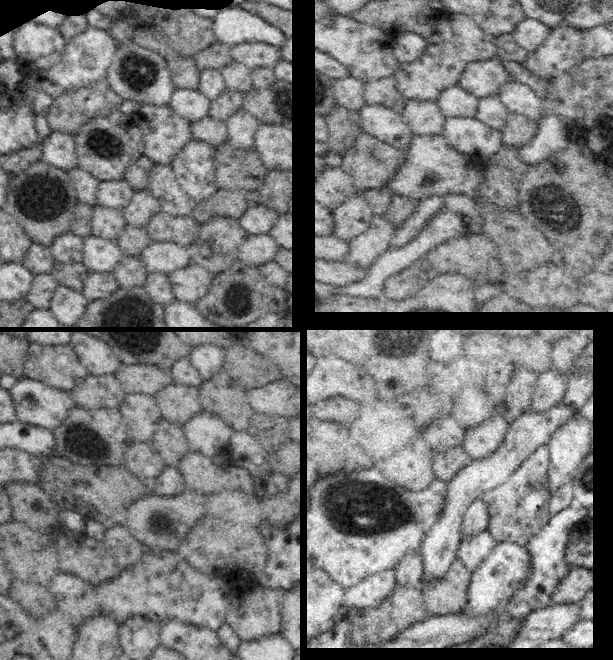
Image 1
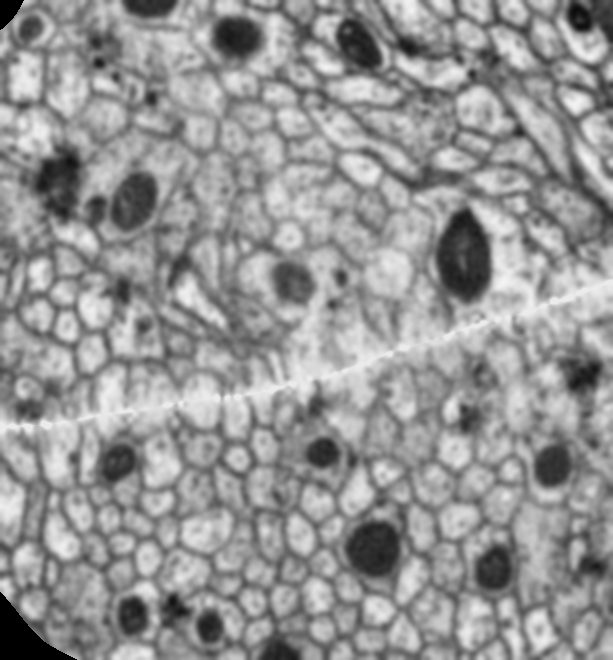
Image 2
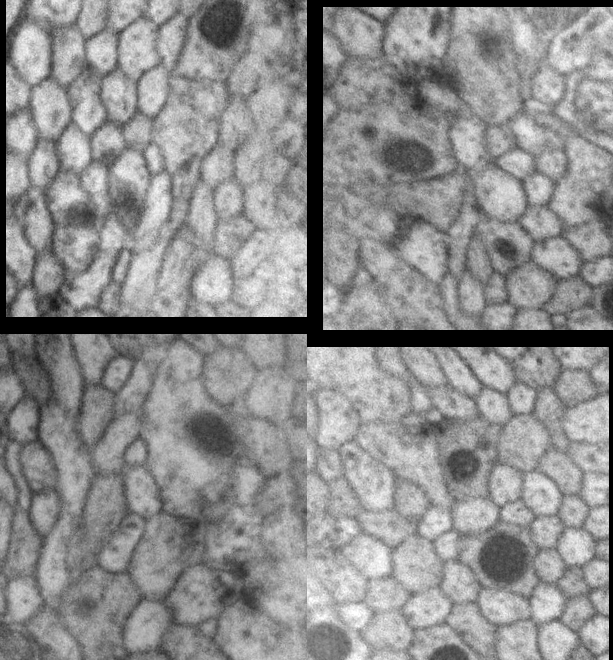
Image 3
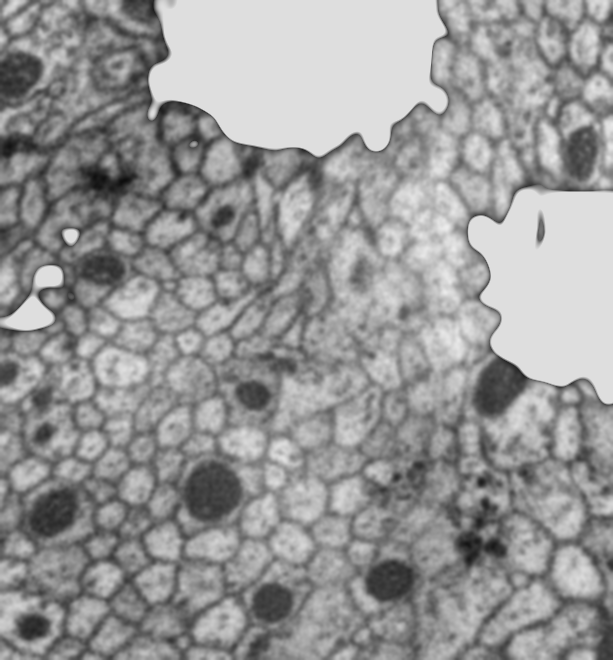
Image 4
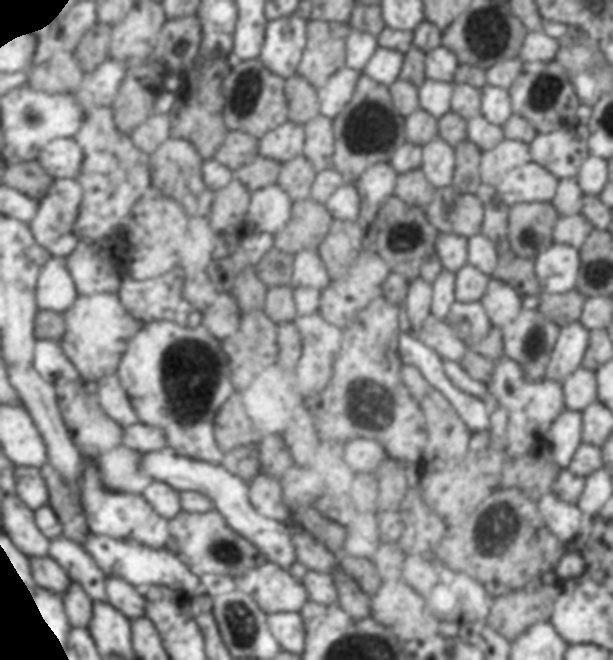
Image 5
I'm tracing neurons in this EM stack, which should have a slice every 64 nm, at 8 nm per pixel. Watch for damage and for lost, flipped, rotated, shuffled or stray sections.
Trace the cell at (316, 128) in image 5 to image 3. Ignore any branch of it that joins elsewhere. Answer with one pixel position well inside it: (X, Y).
(458, 583)

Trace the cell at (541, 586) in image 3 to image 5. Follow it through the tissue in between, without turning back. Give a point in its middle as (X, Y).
(383, 67)

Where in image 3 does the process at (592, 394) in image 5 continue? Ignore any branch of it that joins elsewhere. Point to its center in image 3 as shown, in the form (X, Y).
(540, 225)

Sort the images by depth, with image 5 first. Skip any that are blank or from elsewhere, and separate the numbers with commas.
5, 1, 2, 4, 3

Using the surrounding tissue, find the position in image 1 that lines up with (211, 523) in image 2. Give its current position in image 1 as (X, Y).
(203, 177)

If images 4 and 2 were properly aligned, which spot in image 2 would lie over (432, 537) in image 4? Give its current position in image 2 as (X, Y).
(545, 405)

